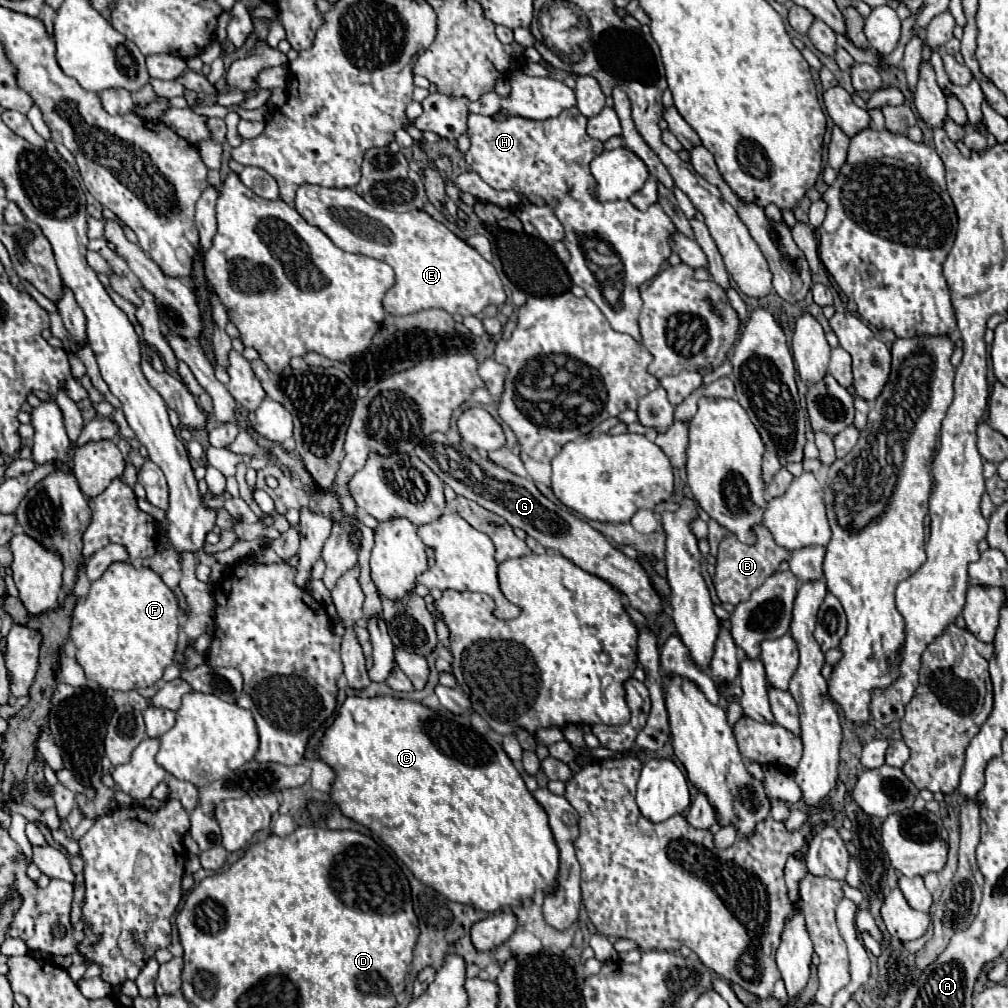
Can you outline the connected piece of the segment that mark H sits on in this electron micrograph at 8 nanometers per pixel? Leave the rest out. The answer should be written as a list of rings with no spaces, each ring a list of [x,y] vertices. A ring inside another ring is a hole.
[[[577,107],[563,111],[557,117],[535,121],[519,119],[519,115],[503,115],[503,119],[487,119],[487,115],[469,115],[465,135],[471,139],[471,147],[465,155],[469,171],[475,171],[489,187],[497,191],[519,191],[527,195],[525,203],[549,205],[557,201],[553,213],[565,229],[565,247],[571,253],[567,271],[573,283],[587,291],[587,297],[603,311],[611,327],[619,333],[629,333],[641,341],[637,317],[641,311],[639,289],[643,283],[653,279],[661,265],[671,257],[671,235],[677,231],[675,223],[667,217],[659,203],[651,205],[647,211],[639,211],[631,201],[599,201],[595,199],[595,179],[591,179],[589,163],[603,153],[603,143],[587,135],[587,117],[579,115]],[[595,233],[599,239],[607,241],[623,263],[623,289],[619,303],[611,305],[589,263],[581,251],[581,241]]]

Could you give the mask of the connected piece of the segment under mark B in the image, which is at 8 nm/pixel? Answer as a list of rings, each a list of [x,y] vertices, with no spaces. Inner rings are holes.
[[[757,525],[755,527],[755,533],[757,533],[757,543],[755,545],[741,543],[735,535],[725,537],[721,541],[721,545],[719,545],[719,553],[717,553],[717,573],[713,575],[713,585],[717,589],[717,597],[723,603],[739,605],[741,601],[747,601],[751,597],[751,591],[755,591],[759,585],[763,585],[763,581],[783,561],[787,561],[791,557],[791,551],[783,551],[783,547],[779,547],[771,539],[771,533],[767,531],[767,527]]]

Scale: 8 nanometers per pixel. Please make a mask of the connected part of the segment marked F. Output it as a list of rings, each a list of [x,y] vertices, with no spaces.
[[[113,563],[101,579],[91,583],[91,589],[85,597],[79,597],[73,609],[71,619],[71,639],[77,645],[77,663],[83,667],[85,677],[99,683],[103,689],[131,691],[135,687],[151,687],[161,677],[165,667],[173,663],[177,649],[177,599],[173,591],[161,581],[161,577],[147,569],[135,569],[131,563]]]

